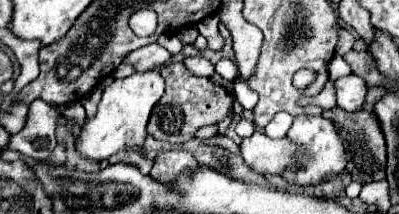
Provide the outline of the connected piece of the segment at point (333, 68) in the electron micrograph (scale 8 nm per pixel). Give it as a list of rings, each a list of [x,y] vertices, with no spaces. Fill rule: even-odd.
[[[335,54],[335,56],[333,56],[333,60],[329,62],[329,78],[331,78],[331,80],[337,80],[337,78],[347,76],[347,74],[351,74],[349,64],[343,60],[343,56]]]

